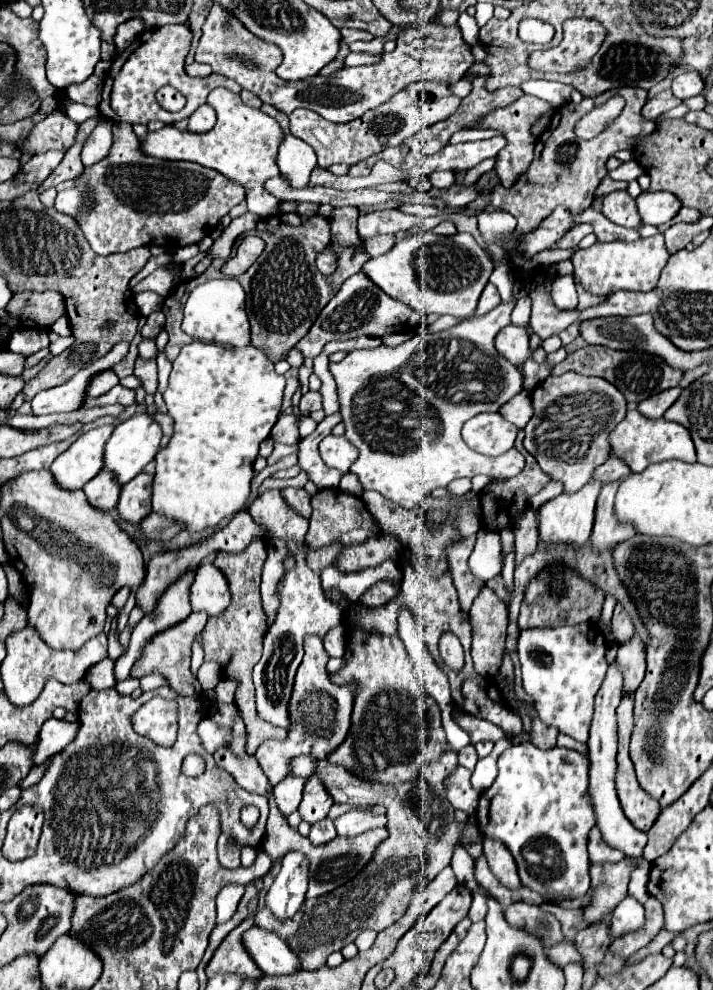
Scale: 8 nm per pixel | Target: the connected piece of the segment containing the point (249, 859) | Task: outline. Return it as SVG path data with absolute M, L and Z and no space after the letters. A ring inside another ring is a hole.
M242 846L242 866L252 866L260 852L262 846Z

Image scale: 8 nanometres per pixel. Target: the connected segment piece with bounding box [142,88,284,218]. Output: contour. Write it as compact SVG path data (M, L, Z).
M216 88L207 97L207 104L218 112L216 126L206 134L190 134L180 132L174 126L164 126L158 132L148 132L148 136L142 140L142 150L156 158L166 160L190 160L198 162L206 168L218 170L220 174L236 180L238 184L244 184L246 198L248 198L248 210L252 214L258 214L260 218L272 214L272 210L278 206L278 200L268 194L262 184L278 176L280 170L276 166L278 146L280 138L284 138L282 128L274 118L264 114L260 108L250 108L240 100L240 94L234 94L226 88Z

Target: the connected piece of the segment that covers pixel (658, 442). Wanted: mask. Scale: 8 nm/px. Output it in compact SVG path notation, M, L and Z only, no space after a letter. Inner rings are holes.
M628 410L624 420L616 424L616 428L608 436L610 442L610 454L624 460L632 472L642 472L646 466L660 462L660 460L682 460L682 462L696 462L696 450L694 442L690 438L690 432L676 424L668 422L664 418L660 420L648 420L638 410Z

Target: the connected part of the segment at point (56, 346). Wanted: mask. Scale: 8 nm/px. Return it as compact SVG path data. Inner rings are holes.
M50 332L50 352L52 354L60 354L64 348L70 348L74 344L74 336L68 336L68 338L60 338L58 334Z

